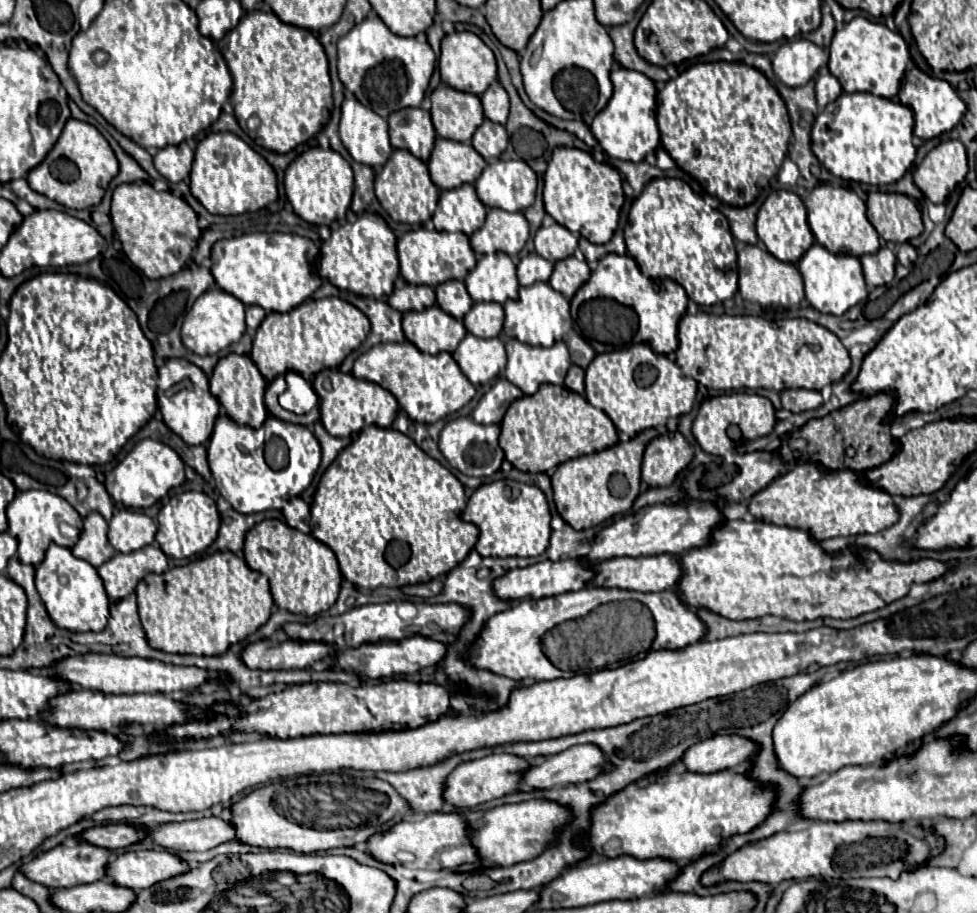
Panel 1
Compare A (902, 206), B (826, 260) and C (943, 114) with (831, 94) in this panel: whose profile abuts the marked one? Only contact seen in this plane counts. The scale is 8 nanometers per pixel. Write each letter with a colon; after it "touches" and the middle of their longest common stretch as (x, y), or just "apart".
A: apart
B: apart
C: apart

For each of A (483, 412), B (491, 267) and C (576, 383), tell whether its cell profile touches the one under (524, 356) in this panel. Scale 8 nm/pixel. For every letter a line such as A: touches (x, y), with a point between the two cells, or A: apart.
A: touches (513, 384)
B: apart
C: touches (566, 374)

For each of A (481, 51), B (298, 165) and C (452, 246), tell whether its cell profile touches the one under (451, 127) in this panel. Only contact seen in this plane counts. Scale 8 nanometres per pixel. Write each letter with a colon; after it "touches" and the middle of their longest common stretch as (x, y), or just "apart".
A: touches (459, 90)
B: apart
C: apart

